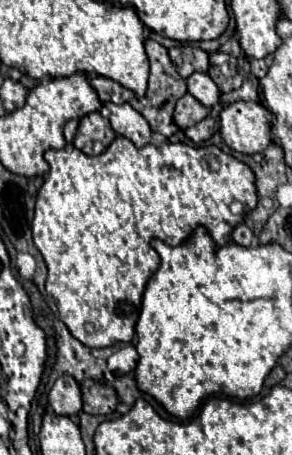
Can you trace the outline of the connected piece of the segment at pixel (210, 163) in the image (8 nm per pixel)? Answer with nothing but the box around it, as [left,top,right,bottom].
[31,137,257,347]

